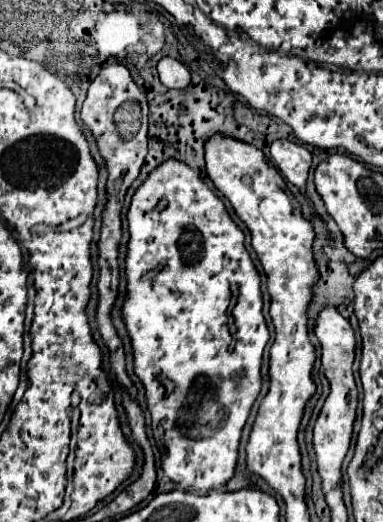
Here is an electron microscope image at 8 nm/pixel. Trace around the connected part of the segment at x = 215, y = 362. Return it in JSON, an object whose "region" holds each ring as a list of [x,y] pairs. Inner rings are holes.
{"region":[[[169,159],[163,165],[159,165],[149,177],[147,181],[137,189],[129,213],[129,253],[127,253],[127,289],[129,289],[129,297],[123,305],[123,319],[127,325],[127,331],[131,335],[131,343],[133,343],[133,357],[135,357],[135,373],[137,377],[143,381],[145,389],[147,389],[147,403],[149,403],[149,411],[151,411],[151,419],[153,419],[153,431],[161,429],[163,431],[163,441],[165,441],[165,453],[161,455],[161,465],[163,471],[185,491],[193,491],[193,493],[205,493],[209,489],[217,489],[221,485],[225,485],[237,467],[237,455],[239,455],[239,441],[241,441],[241,431],[247,423],[247,417],[251,413],[251,407],[261,391],[261,361],[263,361],[263,349],[269,341],[269,329],[265,325],[265,317],[261,313],[263,307],[263,299],[261,299],[261,277],[245,249],[245,235],[243,231],[237,227],[237,223],[231,219],[231,215],[225,209],[225,203],[203,183],[203,179],[199,177],[199,173],[195,173],[189,165]],[[231,285],[237,285],[237,305],[233,309],[235,315],[235,325],[237,325],[237,343],[231,347],[231,331],[227,325],[227,309],[231,303]],[[163,379],[173,383],[173,391],[167,393],[167,387],[163,383]]]}

